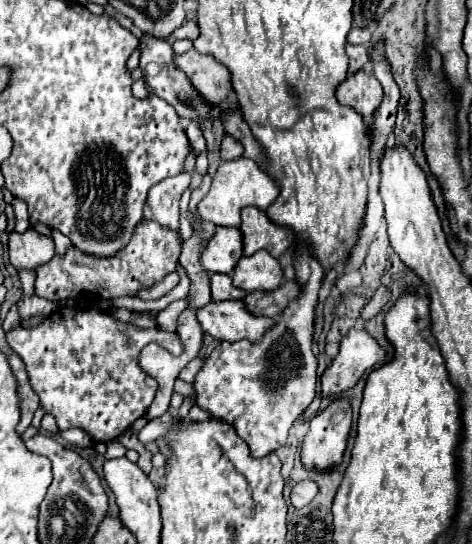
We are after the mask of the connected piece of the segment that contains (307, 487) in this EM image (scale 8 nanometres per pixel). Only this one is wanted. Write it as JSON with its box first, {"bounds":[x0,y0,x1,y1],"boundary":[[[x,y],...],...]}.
{"bounds":[290,481,316,507],"boundary":[[[298,481],[294,487],[292,487],[292,493],[290,493],[290,501],[294,507],[304,507],[308,501],[312,501],[316,495],[316,483],[314,481]]]}

